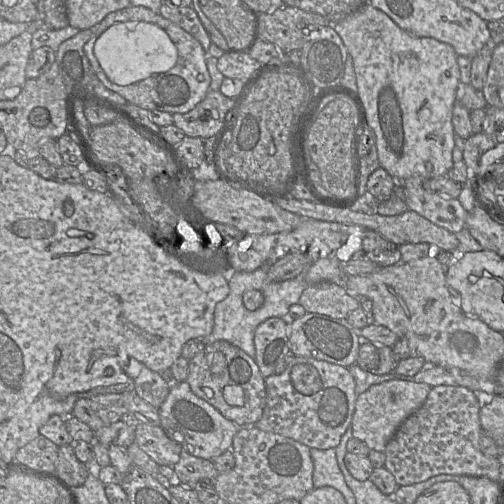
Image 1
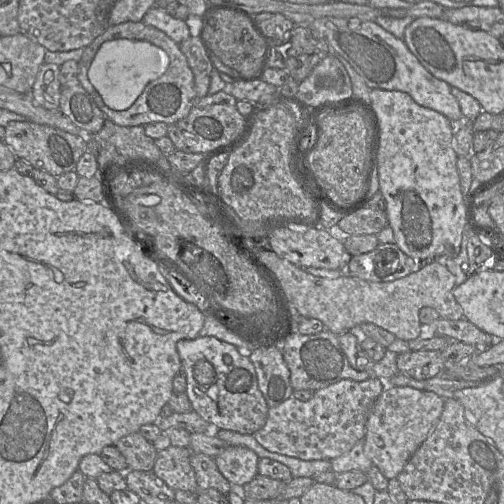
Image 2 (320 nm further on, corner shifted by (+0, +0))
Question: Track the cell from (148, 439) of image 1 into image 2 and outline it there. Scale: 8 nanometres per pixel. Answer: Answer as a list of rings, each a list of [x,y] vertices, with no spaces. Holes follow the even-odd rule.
[[[170,445],[158,451],[152,471],[173,490],[197,493],[195,472],[190,463],[191,454],[189,448]]]

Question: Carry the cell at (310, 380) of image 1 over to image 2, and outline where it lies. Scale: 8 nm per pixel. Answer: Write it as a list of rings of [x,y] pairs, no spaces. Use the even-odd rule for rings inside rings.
[[[371,377],[361,382],[342,379],[315,390],[307,401],[291,396],[280,405],[268,408],[265,425],[253,436],[270,452],[304,461],[332,460],[364,438],[367,417],[382,391],[379,378]]]

